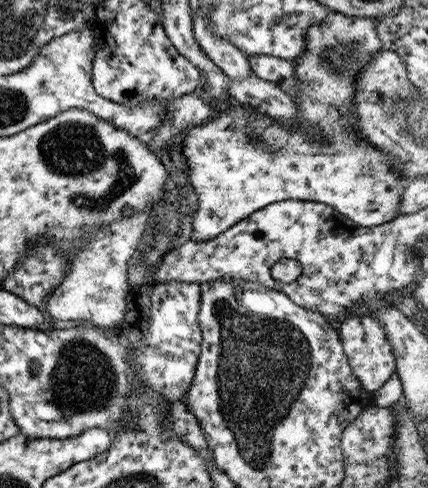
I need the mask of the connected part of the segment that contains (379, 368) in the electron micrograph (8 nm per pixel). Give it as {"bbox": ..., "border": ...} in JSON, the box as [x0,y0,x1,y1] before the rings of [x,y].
{"bbox":[340,316,396,393],"border":[[[355,316],[346,319],[340,327],[340,339],[343,351],[348,357],[350,366],[360,381],[362,388],[369,393],[376,392],[396,370],[396,359],[390,342],[386,340],[386,332],[382,330],[380,322],[374,317]]]}

